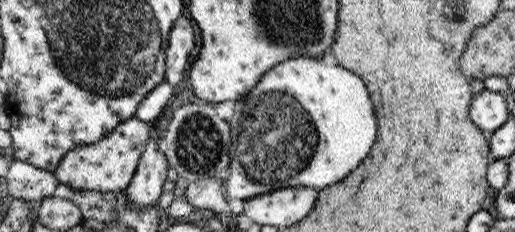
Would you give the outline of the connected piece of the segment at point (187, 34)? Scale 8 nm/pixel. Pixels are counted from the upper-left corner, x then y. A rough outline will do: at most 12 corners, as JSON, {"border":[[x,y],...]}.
{"border":[[186,17],[177,19],[168,47],[167,81],[177,86],[196,37]]}

